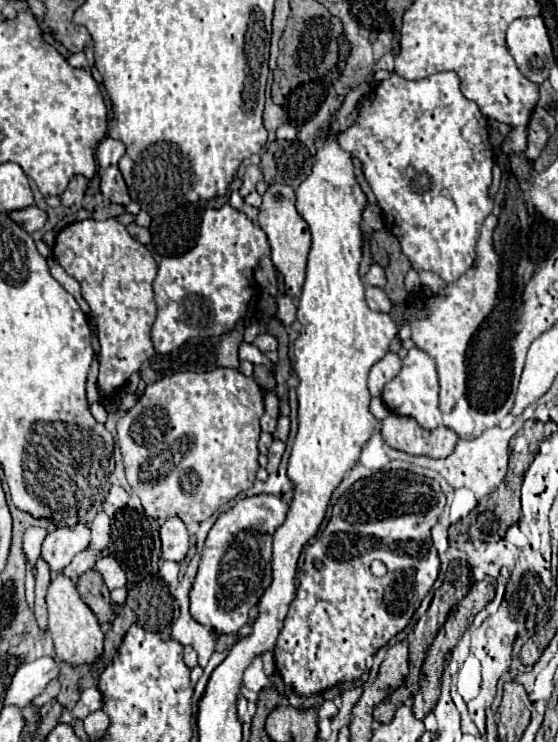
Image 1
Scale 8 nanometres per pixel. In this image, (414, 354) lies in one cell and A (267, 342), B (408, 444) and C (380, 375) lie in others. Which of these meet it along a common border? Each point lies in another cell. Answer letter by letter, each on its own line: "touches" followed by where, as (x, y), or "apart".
A: apart
B: touches (416, 421)
C: touches (391, 379)

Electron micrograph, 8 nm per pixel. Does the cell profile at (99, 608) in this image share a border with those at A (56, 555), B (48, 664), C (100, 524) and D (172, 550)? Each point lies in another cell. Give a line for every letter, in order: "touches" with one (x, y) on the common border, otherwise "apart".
A: apart
B: apart
C: apart
D: apart

